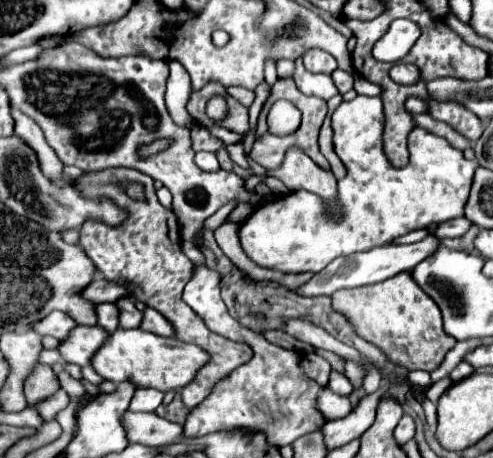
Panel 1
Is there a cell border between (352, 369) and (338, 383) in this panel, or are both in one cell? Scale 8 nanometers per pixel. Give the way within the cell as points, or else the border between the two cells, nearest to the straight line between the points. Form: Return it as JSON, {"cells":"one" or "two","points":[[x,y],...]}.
{"cells":"two","points":[[345,375],[348,378],[348,380],[350,380],[355,389]]}

